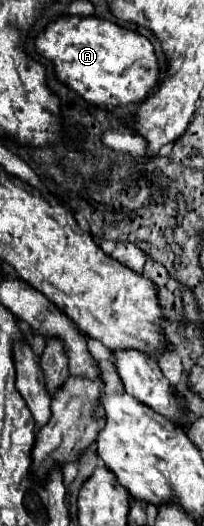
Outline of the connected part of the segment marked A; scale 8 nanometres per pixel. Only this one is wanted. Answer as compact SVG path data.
M72 16L52 22L36 38L36 50L54 62L58 80L98 106L140 104L154 92L152 88L160 80L154 44L146 36L98 16Z

